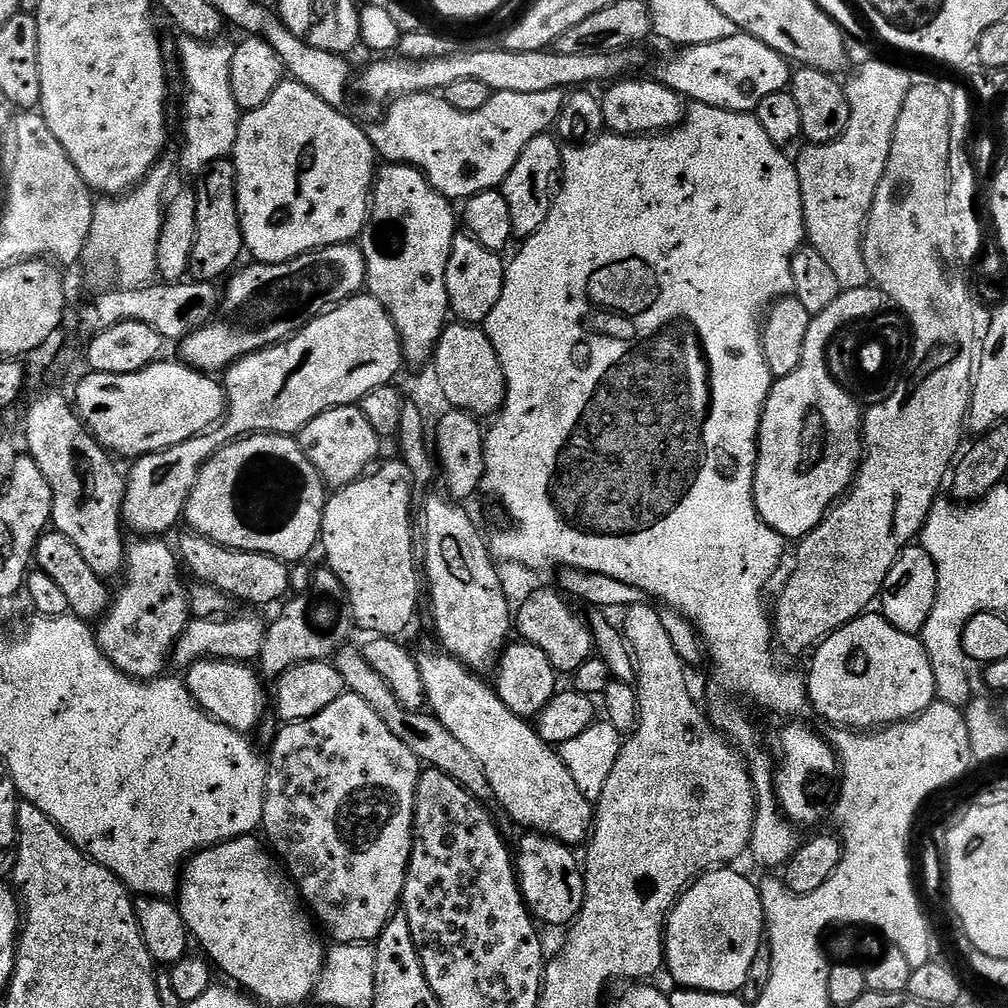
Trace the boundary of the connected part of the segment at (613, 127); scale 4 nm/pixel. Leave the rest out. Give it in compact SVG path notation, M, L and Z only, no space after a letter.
M624 78L619 82L609 83L603 89L605 92L602 92L600 96L602 118L605 129L609 133L618 136L664 134L669 128L674 128L680 123L686 111L685 97L679 96L677 92L670 90L656 78L652 78L652 80L628 79L632 78Z

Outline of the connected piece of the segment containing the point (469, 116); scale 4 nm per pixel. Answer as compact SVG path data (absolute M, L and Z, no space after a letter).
M562 88L541 90L539 94L493 92L482 110L463 112L454 110L436 92L415 92L399 96L388 105L384 121L371 133L372 145L388 164L409 164L423 172L449 201L463 202L474 194L503 185L522 150L559 121L565 99Z

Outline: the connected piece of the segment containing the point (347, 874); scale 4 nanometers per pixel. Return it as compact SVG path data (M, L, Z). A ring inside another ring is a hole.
M345 691L326 710L314 714L314 718L288 722L283 725L284 729L275 733L271 741L272 753L267 753L268 781L264 791L264 823L262 832L268 835L267 843L271 851L282 861L301 901L314 913L315 919L324 923L323 931L333 937L338 944L362 944L374 942L382 934L386 922L391 916L396 915L398 905L404 894L404 883L408 873L408 863L412 857L412 819L416 809L416 787L422 771L422 761L416 757L366 706L366 702L353 692Z

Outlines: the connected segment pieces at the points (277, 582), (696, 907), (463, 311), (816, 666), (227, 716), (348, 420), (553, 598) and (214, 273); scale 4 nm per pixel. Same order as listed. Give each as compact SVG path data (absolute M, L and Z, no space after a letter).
M188 534L178 544L178 555L183 567L189 573L192 571L199 583L214 586L233 601L241 600L244 604L272 604L275 600L283 601L289 595L289 565L273 556L264 556L260 552L239 552L195 534Z
M721 866L713 868L704 873L703 876L696 877L691 884L685 888L680 899L673 906L672 911L666 917L666 927L664 930L664 959L666 961L666 972L669 972L680 988L697 988L699 992L726 992L729 994L739 993L740 987L748 980L748 975L752 972L756 960L760 956L760 946L766 936L766 911L764 912L764 900L760 897L760 892L743 876L740 872L735 872L735 867Z
M457 234L450 250L450 262L446 266L446 290L448 291L448 307L457 321L483 325L484 319L498 306L498 298L502 298L504 285L505 261L501 253L486 250L482 242L478 242L467 234Z
M869 610L863 616L854 618L850 622L846 622L846 626L842 626L838 630L834 630L826 639L821 640L816 645L812 656L812 669L806 672L806 683L808 686L808 704L818 715L824 720L829 720L832 724L840 724L844 730L879 730L889 724L901 724L903 720L912 720L918 714L922 714L922 710L934 703L936 700L936 683L934 682L934 670L930 666L930 658L924 649L924 642L920 636L911 636L902 630L898 630L894 626L890 626L890 622L879 611Z
M200 660L187 669L186 683L192 696L200 703L200 709L212 719L230 726L230 730L235 732L252 734L259 729L265 716L261 677L250 669L248 664L237 664L234 660Z
M359 407L331 408L328 412L318 414L298 434L300 447L310 458L329 489L344 488L359 480L377 463L376 455L380 452L382 437L366 422Z
M551 586L530 593L514 612L515 635L520 635L517 637L523 643L538 646L538 650L550 658L550 666L554 666L560 674L576 673L582 662L593 659L594 656L592 630L588 627L588 621L583 615L580 617L568 603L569 597Z
M225 158L203 173L202 180L204 196L202 192L198 200L200 220L196 223L198 238L192 255L191 271L197 272L201 281L216 282L219 276L227 277L241 263L240 252L242 256L245 251L240 225L240 176L236 172L235 163Z

